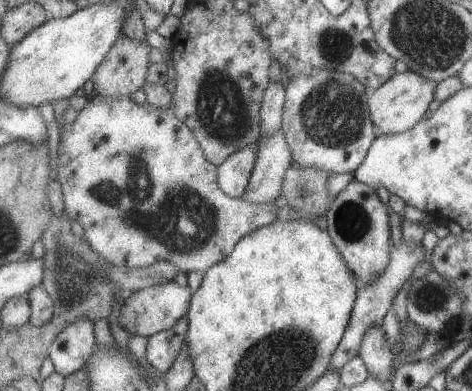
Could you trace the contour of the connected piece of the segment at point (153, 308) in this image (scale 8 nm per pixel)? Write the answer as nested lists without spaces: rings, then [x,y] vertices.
[[[169,281],[165,285],[155,285],[155,287],[129,294],[124,300],[119,316],[120,325],[129,332],[130,336],[140,335],[150,339],[160,332],[173,329],[185,315],[189,314],[193,297],[190,287],[183,287],[176,281]]]

